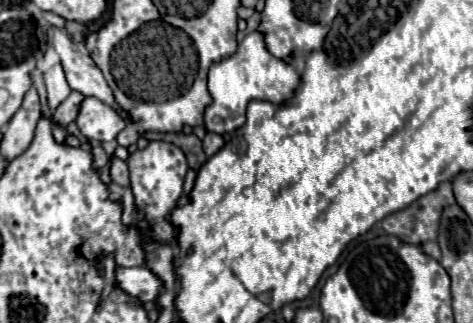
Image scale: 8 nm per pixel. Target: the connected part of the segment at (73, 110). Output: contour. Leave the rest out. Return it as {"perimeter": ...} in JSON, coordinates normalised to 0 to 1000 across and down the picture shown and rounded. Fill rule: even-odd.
{"perimeter":[[[152,282],[152,288],[144,294],[144,307],[135,307],[135,313],[123,325],[123,337],[110,350],[110,375],[114,375],[118,387],[127,387],[127,393],[140,393],[144,381],[152,381],[152,375],[161,368],[161,350],[165,350],[165,331],[169,331],[169,313],[173,313],[173,307],[178,307],[173,288]]]}

